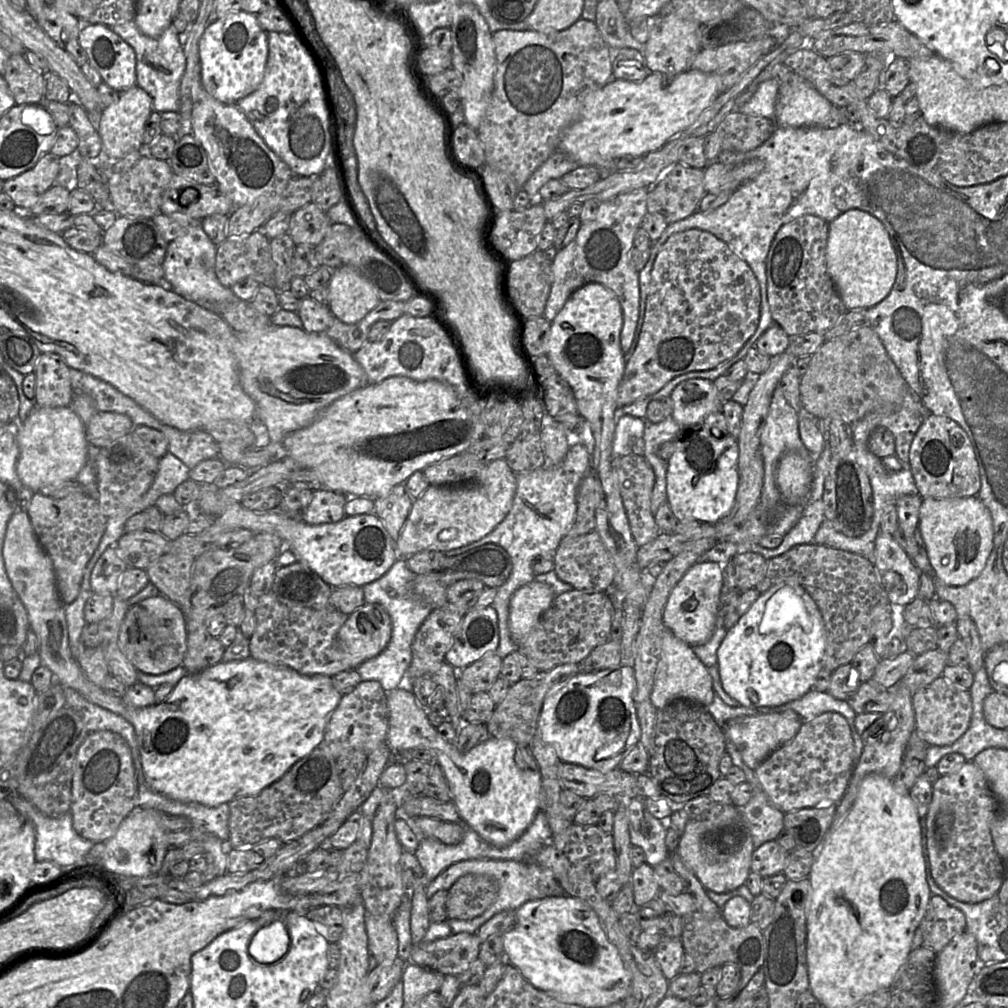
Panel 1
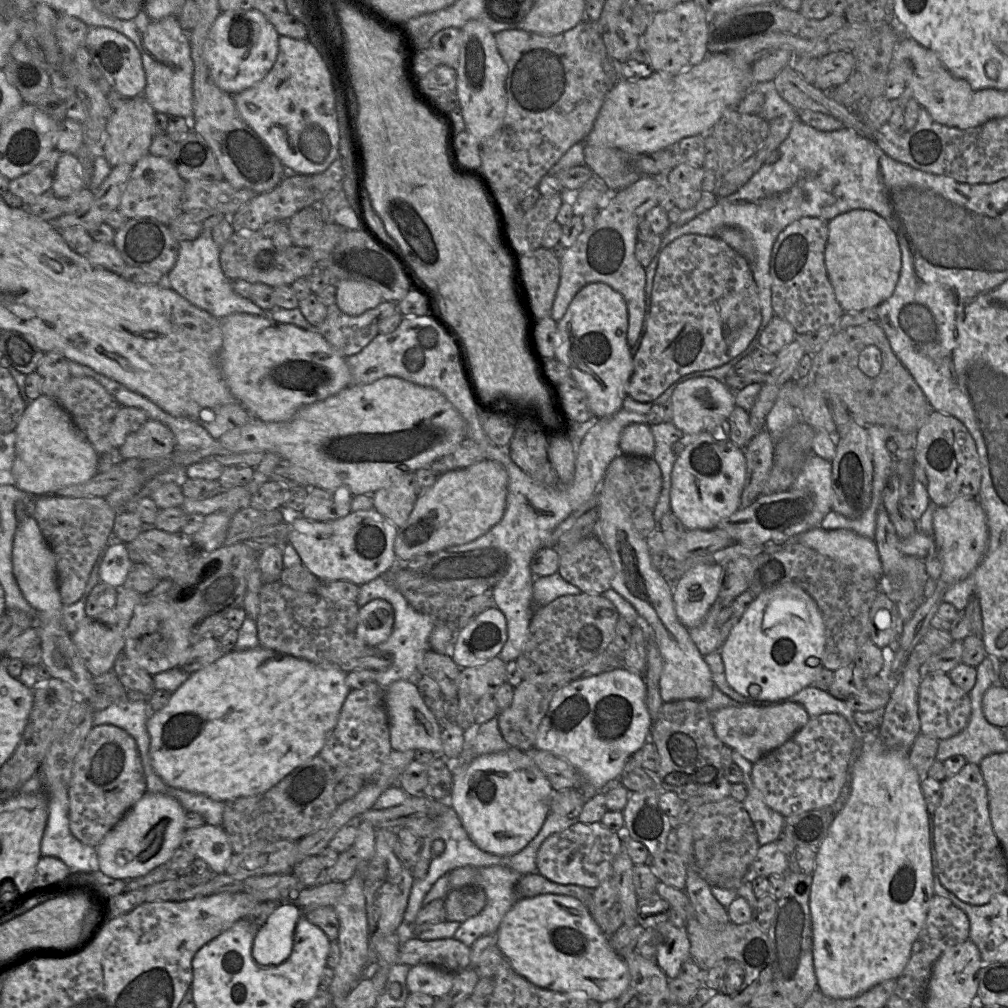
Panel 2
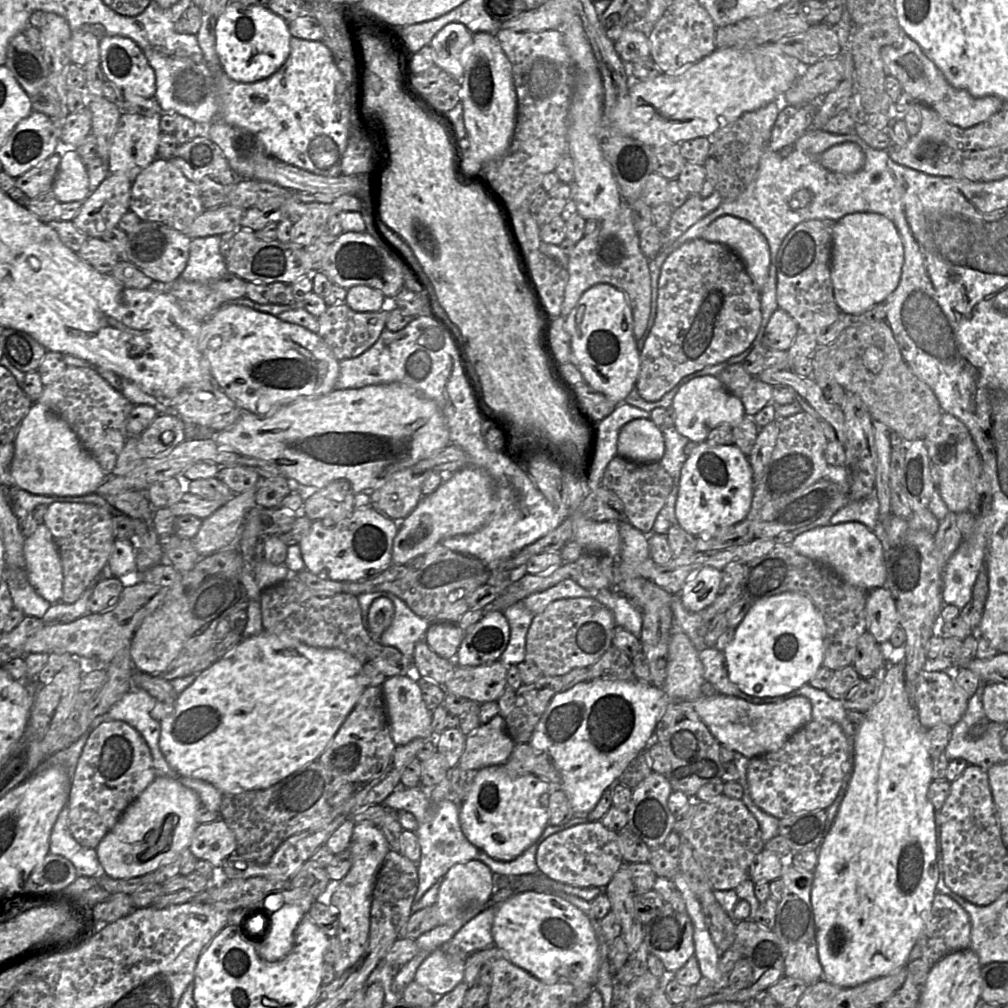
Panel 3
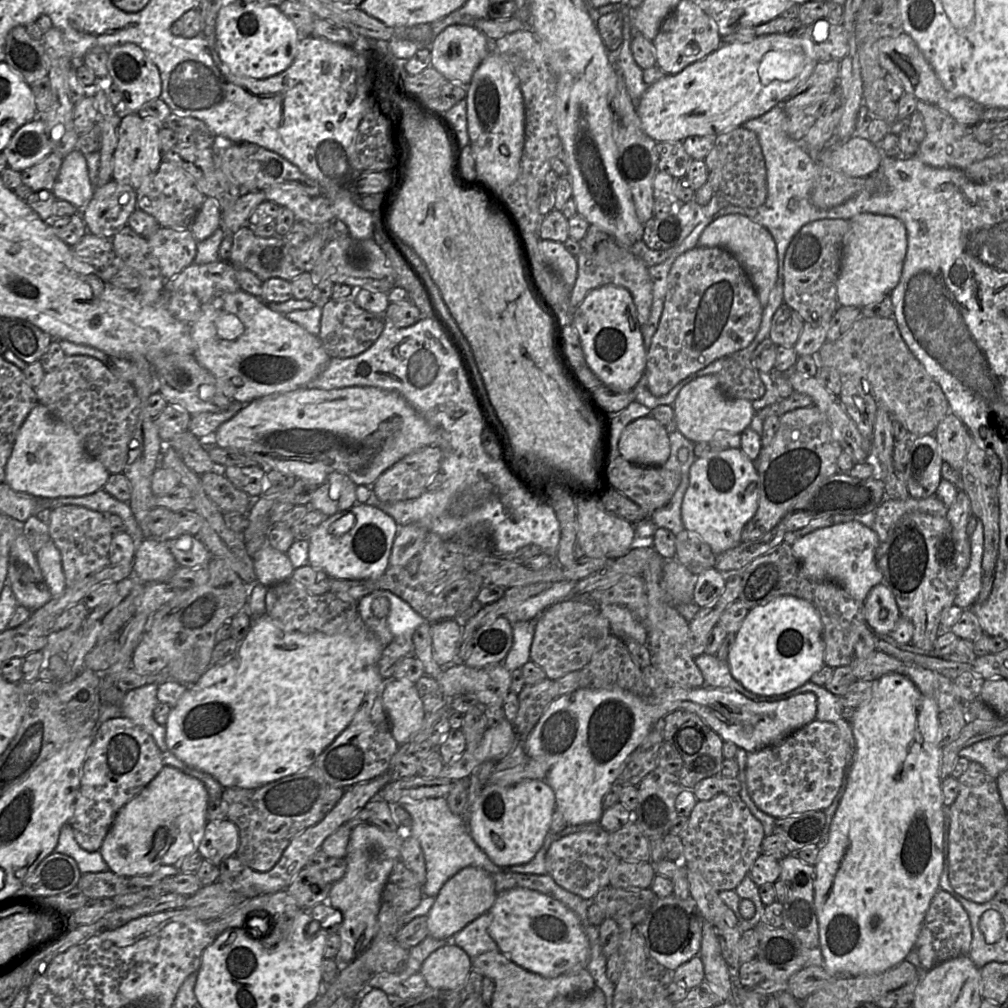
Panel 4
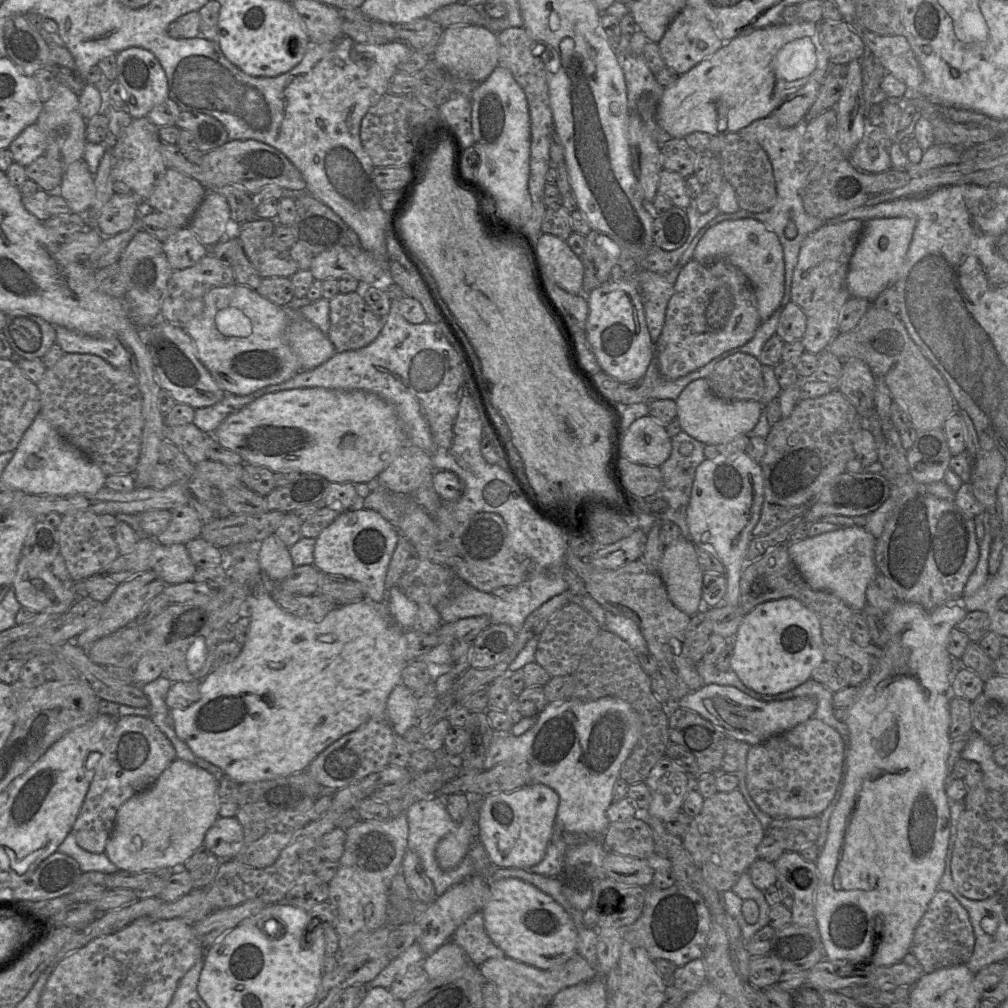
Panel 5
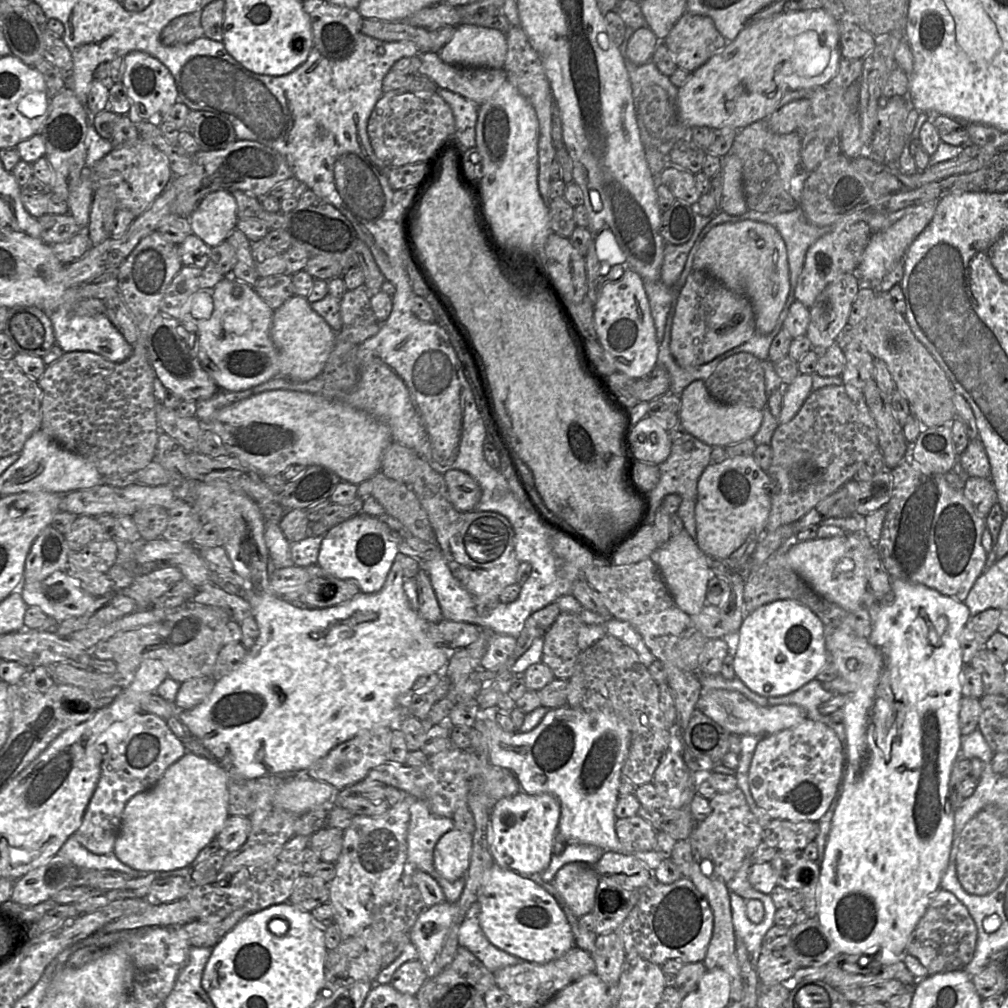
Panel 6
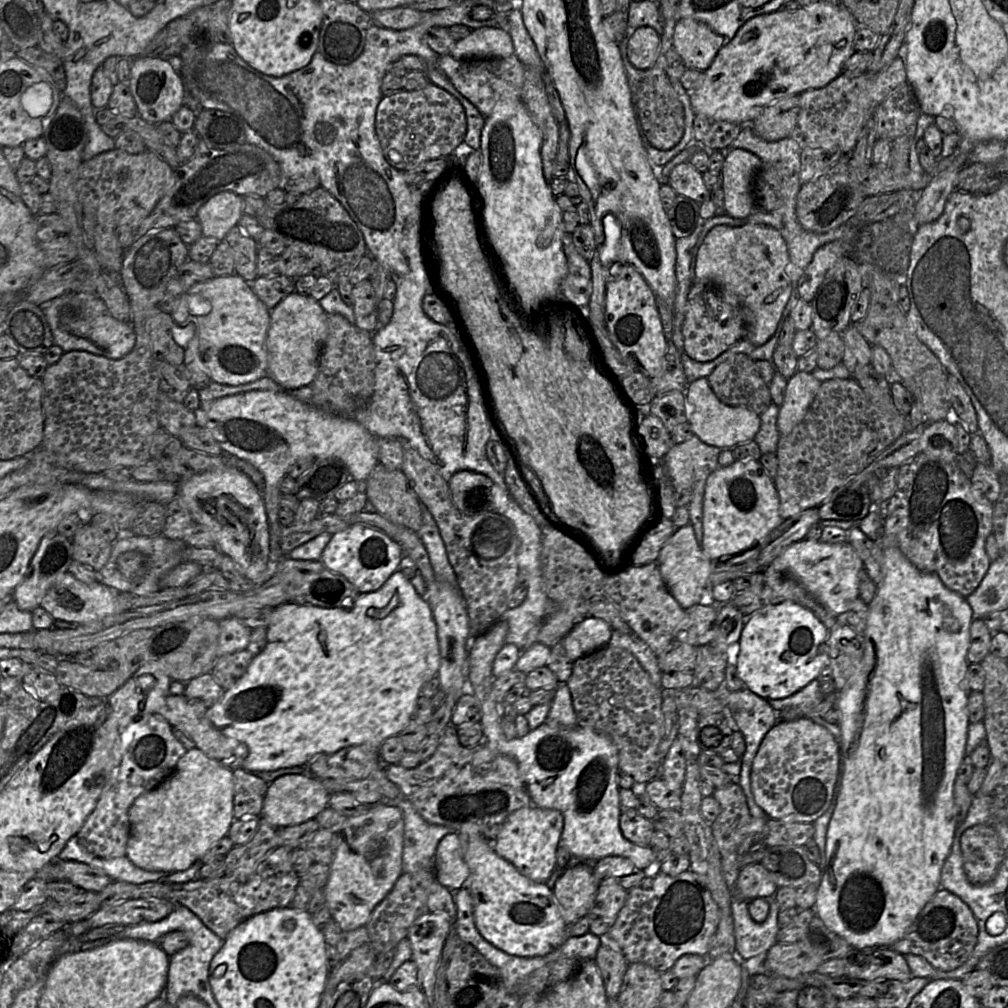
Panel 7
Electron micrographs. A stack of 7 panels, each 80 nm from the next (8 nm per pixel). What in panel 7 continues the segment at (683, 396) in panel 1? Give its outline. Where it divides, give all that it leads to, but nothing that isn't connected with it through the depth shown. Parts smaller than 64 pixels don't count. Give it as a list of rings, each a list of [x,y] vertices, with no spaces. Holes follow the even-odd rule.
[[[706,377],[698,378],[686,387],[685,412],[694,435],[704,443],[721,449],[732,449],[753,440],[761,424],[760,415],[754,411],[722,403],[714,394]]]

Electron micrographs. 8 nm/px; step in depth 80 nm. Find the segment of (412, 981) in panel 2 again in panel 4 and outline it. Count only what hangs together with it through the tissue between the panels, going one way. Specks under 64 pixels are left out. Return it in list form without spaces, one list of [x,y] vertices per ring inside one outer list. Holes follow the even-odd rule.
[[[447,943],[433,951],[419,971],[429,987],[455,990],[465,986],[471,969],[471,960],[466,952],[455,944]]]

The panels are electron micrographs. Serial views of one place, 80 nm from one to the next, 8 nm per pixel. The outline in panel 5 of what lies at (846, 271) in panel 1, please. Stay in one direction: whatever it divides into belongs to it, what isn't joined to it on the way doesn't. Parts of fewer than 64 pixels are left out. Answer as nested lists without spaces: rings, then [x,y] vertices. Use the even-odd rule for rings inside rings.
[[[907,217],[875,218],[864,222],[846,276],[845,287],[850,297],[874,301],[884,290],[894,287],[901,275],[915,226],[916,220]]]

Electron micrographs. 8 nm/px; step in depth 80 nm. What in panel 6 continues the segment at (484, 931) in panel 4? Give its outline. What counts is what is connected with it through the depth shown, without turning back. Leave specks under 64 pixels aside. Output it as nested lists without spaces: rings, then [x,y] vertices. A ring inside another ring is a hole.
[[[476,901],[467,910],[458,929],[458,945],[467,948],[491,971],[526,962],[495,947],[484,935],[479,925],[480,905]]]

